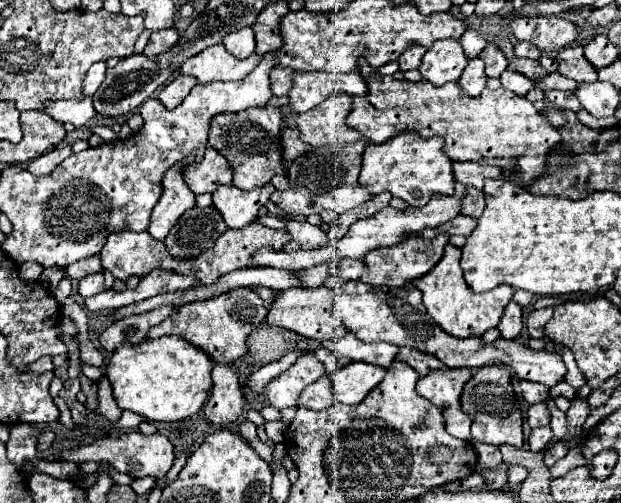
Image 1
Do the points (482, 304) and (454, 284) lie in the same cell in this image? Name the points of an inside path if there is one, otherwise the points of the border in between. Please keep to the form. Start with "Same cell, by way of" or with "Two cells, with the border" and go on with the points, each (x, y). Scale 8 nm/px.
Same cell, by way of (469, 305)

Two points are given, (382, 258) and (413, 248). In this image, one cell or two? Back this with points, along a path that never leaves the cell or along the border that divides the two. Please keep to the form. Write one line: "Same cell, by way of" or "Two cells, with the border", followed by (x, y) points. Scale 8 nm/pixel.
Same cell, by way of (411, 248)

